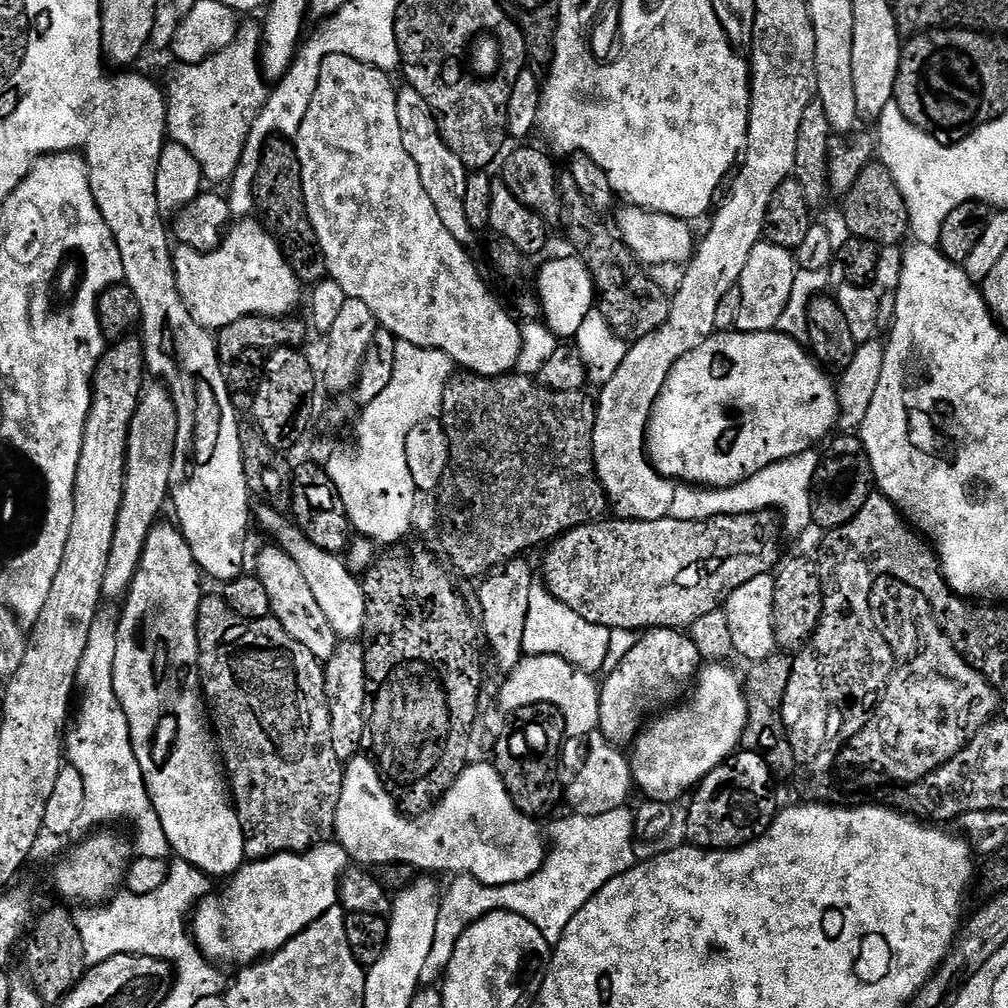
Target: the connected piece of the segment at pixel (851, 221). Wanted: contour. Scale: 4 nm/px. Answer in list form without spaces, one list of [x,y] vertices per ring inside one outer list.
[[[873,160],[863,168],[847,195],[843,197],[842,216],[851,237],[873,241],[879,247],[894,246],[903,243],[909,235],[909,212],[906,210],[905,199],[894,182],[893,175],[886,170],[884,164]]]

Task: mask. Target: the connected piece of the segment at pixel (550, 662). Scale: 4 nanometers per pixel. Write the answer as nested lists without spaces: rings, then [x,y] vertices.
[[[525,655],[519,664],[515,664],[507,673],[504,685],[500,688],[500,704],[505,708],[505,713],[511,714],[520,708],[531,704],[549,704],[560,712],[564,719],[565,737],[583,741],[600,727],[600,690],[595,680],[589,673],[576,668],[560,656],[529,656]]]

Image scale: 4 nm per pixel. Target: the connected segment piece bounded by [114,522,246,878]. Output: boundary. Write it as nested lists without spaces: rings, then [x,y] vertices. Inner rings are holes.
[[[172,522],[164,523],[157,523],[150,530],[140,565],[123,601],[124,609],[118,615],[114,690],[128,719],[134,754],[144,775],[143,784],[148,787],[148,797],[162,822],[162,830],[166,830],[169,849],[205,877],[230,878],[246,860],[244,835],[200,687],[196,619],[202,599],[202,573],[179,527]]]

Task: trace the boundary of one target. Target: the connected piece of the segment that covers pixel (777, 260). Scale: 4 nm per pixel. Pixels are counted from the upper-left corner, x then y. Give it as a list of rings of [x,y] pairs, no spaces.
[[[761,242],[750,250],[750,258],[746,258],[746,270],[742,270],[739,286],[742,292],[741,305],[736,308],[735,331],[738,332],[771,332],[776,328],[786,302],[790,300],[790,290],[794,290],[794,278],[797,274],[795,255],[787,248],[779,248],[767,242]]]

